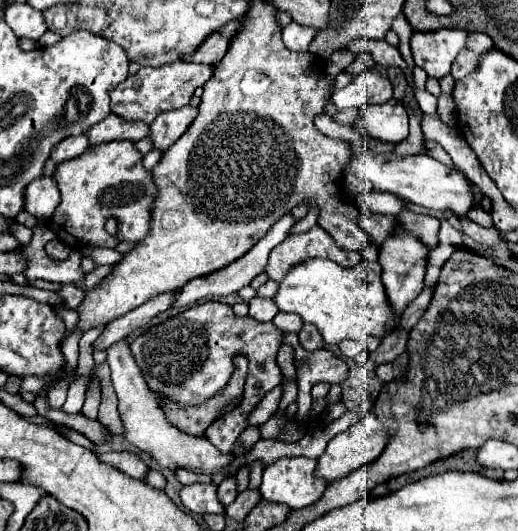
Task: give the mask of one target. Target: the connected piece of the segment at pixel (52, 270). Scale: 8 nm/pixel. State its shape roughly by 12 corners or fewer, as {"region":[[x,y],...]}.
{"region":[[38,223],[30,245],[24,275],[64,285],[80,285],[84,271],[82,253],[56,261],[44,253],[44,245],[56,239],[47,224]]}

